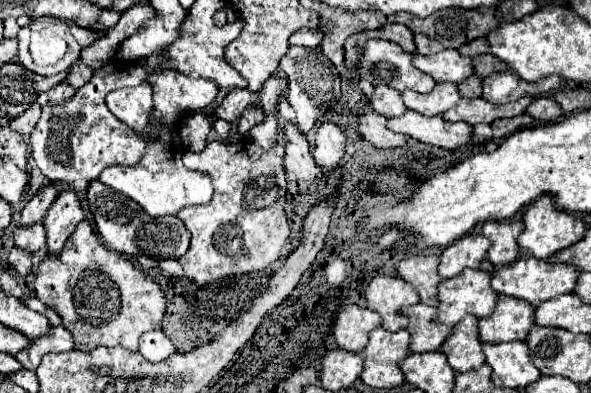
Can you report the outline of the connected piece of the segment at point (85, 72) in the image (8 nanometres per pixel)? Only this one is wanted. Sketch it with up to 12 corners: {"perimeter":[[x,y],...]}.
{"perimeter":[[76,60],[66,82],[74,88],[92,78],[92,68]]}

